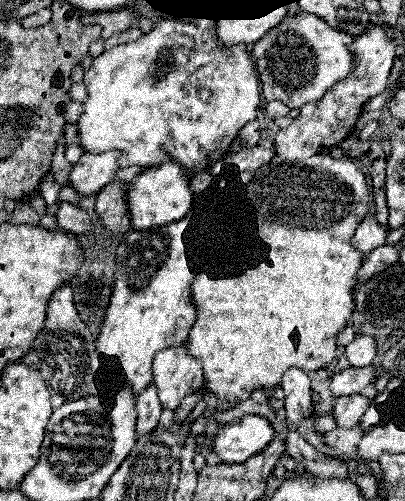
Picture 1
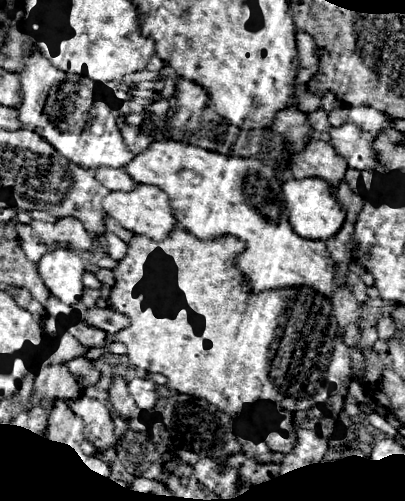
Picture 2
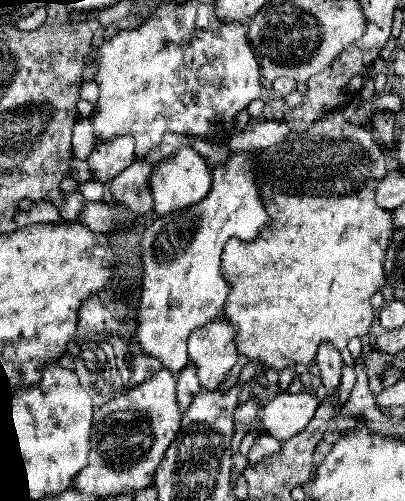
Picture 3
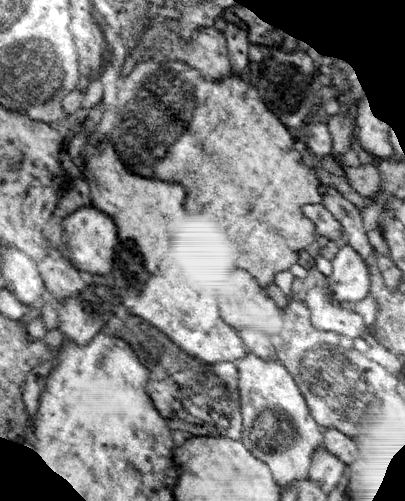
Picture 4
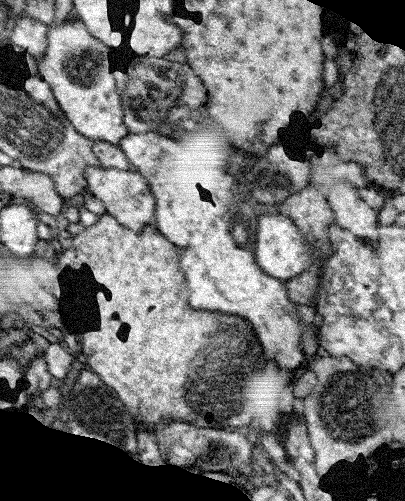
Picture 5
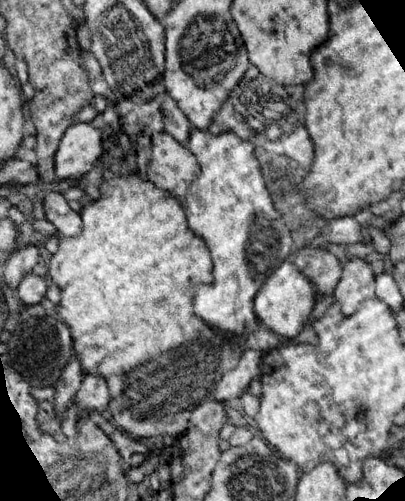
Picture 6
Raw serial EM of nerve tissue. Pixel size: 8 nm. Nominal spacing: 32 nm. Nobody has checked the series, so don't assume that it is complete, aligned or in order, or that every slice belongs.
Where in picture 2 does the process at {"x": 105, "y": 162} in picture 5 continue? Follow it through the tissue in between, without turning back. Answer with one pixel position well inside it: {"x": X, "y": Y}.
{"x": 116, "y": 180}

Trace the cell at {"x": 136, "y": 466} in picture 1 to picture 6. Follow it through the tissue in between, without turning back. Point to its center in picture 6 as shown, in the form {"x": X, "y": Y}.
{"x": 128, "y": 44}

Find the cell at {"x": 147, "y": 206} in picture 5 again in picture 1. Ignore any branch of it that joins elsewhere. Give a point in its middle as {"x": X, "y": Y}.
{"x": 175, "y": 373}

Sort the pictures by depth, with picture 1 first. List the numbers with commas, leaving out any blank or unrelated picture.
1, 6, 3, 2, 4, 5

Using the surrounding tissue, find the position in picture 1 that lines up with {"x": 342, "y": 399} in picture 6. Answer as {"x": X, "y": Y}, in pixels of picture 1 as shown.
{"x": 173, "y": 82}

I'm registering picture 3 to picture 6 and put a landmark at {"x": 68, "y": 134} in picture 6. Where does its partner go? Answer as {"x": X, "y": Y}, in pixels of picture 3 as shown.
{"x": 286, "y": 433}

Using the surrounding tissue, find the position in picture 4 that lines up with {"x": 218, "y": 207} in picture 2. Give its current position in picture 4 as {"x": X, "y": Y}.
{"x": 177, "y": 281}

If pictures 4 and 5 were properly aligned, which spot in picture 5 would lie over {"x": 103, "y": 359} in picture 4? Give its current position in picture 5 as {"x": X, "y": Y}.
{"x": 260, "y": 125}

